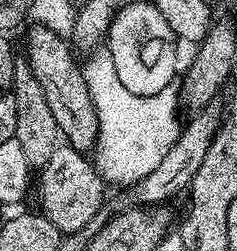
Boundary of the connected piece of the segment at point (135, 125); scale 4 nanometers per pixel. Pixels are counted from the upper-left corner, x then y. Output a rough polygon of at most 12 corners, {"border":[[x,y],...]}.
{"border":[[84,63],[107,184],[141,183],[178,139],[180,95],[130,93]]}

